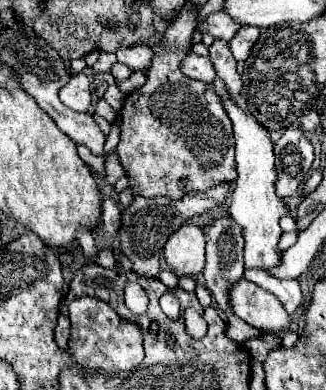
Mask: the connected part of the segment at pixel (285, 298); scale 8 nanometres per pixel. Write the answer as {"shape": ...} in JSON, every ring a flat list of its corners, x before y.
{"shape":[[246,269,244,277,252,283,260,285,262,289,274,293,290,315,296,313,298,303,300,303,300,295,302,295,300,293,300,283,296,279,274,279,262,269]]}

